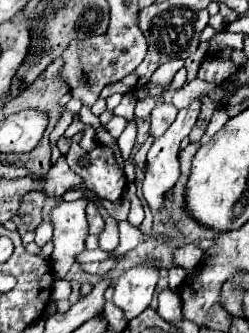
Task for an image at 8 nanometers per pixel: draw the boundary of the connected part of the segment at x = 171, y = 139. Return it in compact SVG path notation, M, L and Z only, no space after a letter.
M191 109L179 111L173 125L161 135L155 137L149 153L147 153L147 173L143 181L143 195L153 213L163 207L163 195L169 191L179 179L179 143L187 137L197 121L197 113Z

